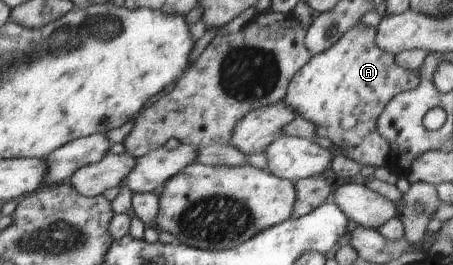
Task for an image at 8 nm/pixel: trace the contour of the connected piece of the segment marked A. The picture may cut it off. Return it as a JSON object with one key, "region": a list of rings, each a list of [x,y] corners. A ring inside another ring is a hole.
{"region":[[[353,26],[328,50],[313,57],[290,81],[283,102],[300,117],[314,122],[317,136],[340,146],[342,154],[362,164],[389,166],[389,144],[376,124],[388,102],[398,94],[412,90],[421,80],[419,70],[396,64],[395,55],[376,46],[376,27]]]}

